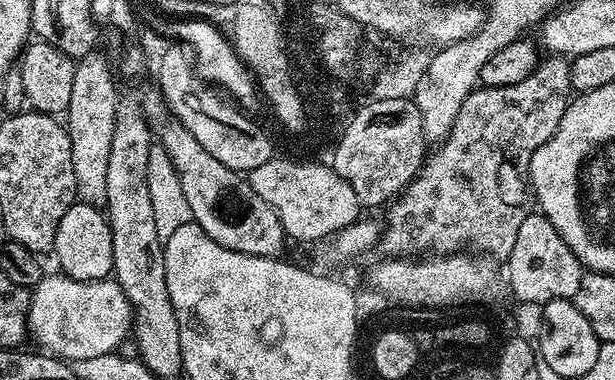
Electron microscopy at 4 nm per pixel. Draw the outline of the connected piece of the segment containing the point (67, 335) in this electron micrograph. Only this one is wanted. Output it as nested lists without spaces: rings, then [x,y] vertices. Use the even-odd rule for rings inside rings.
[[[61,273],[47,274],[33,288],[30,300],[30,330],[32,339],[39,343],[43,352],[63,361],[73,361],[84,357],[104,357],[115,354],[132,331],[132,308],[128,297],[113,279],[96,281],[76,281]]]

